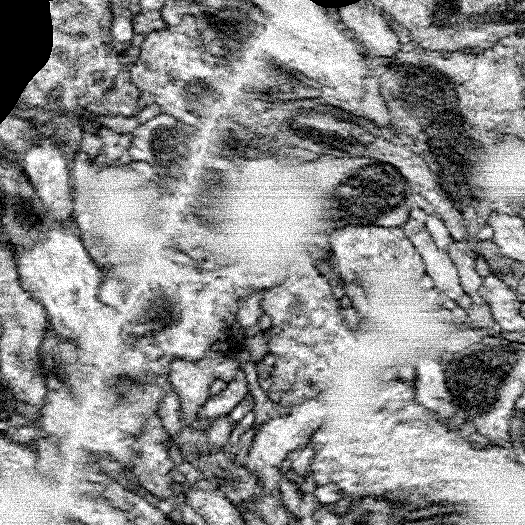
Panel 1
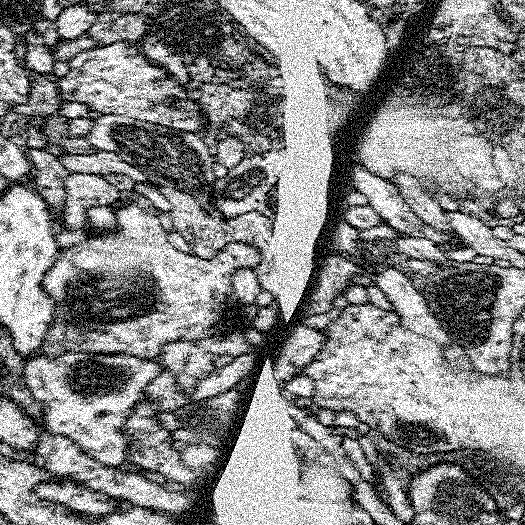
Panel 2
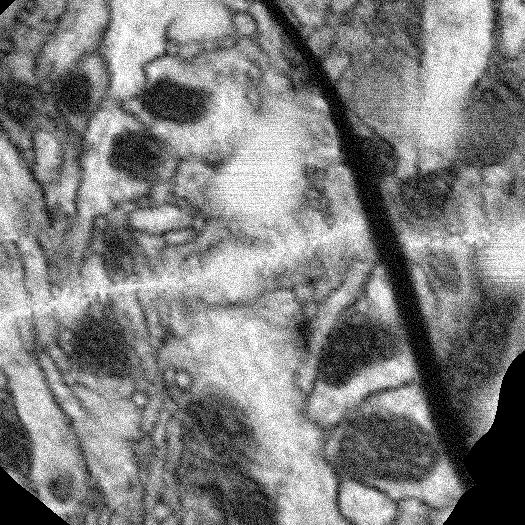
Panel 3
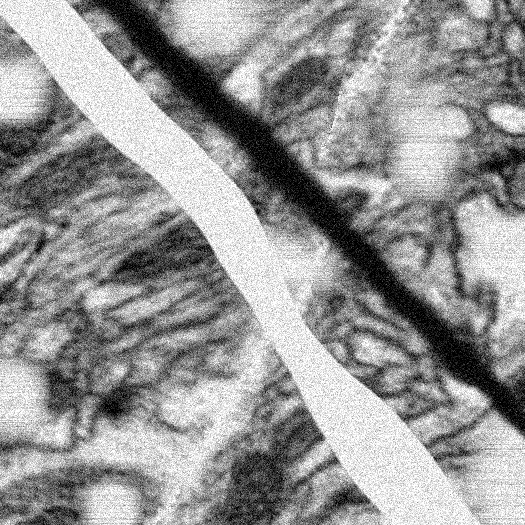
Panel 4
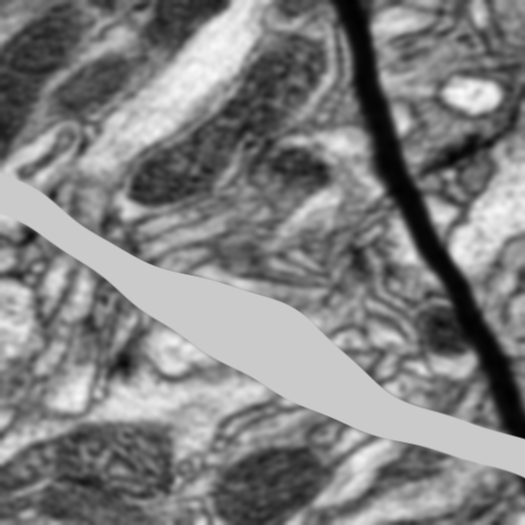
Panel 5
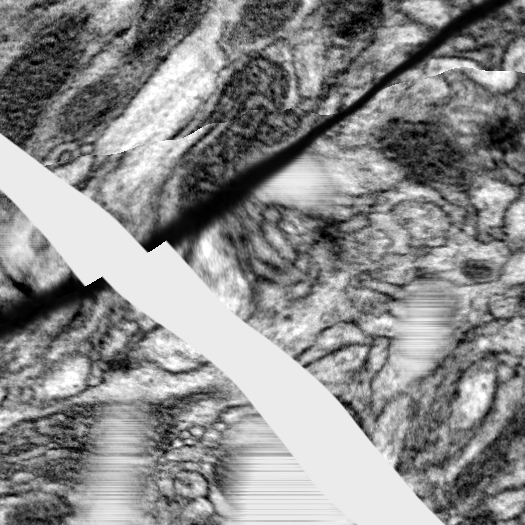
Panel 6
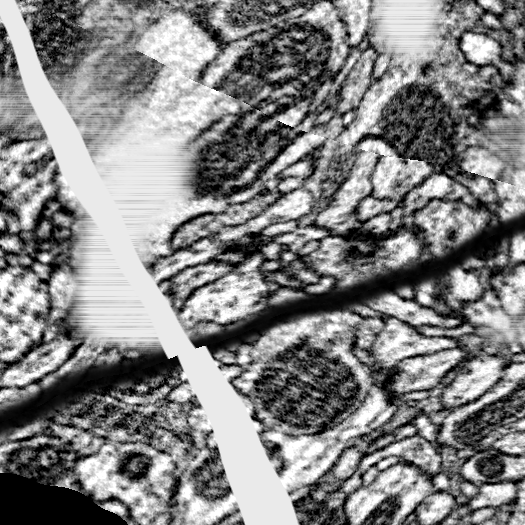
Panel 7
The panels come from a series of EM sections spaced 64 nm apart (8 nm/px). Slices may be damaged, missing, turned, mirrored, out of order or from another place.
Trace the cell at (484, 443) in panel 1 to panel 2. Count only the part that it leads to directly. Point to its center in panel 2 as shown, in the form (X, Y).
(456, 358)

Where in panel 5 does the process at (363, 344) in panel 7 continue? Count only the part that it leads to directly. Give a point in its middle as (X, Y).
(390, 364)

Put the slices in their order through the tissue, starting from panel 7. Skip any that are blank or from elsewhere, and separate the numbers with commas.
7, 6, 5, 4, 3, 2, 1

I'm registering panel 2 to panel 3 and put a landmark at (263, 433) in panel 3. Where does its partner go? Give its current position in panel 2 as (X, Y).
(453, 415)

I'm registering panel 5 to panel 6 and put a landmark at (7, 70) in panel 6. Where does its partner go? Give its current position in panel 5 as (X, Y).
(6, 47)

